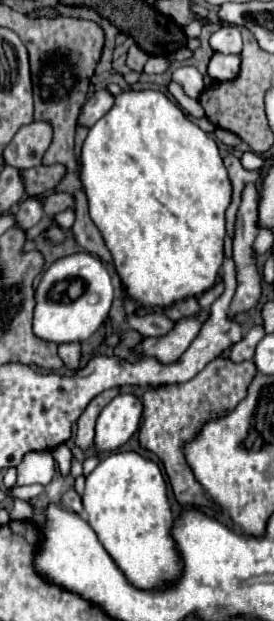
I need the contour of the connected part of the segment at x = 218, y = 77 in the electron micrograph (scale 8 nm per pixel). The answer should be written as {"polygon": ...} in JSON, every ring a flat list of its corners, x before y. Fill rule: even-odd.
{"polygon":[[214,53,208,63,208,77,214,81,230,81,238,75,240,57,238,55,224,55]]}

